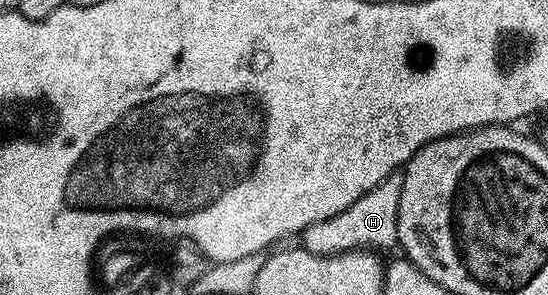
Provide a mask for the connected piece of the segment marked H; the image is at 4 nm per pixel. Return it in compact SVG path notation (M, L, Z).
M397 173L386 177L370 193L362 193L350 209L342 209L342 213L334 213L334 217L326 217L326 221L318 221L300 232L301 248L315 255L341 255L347 251L371 249L384 253L387 247L395 248L398 237L398 201L402 201L403 174Z

